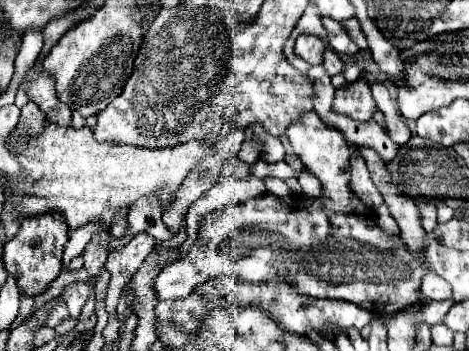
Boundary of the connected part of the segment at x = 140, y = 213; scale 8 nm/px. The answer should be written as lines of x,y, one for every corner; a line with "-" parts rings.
152,195
152,197
141,197
131,207
126,225
126,233
122,239
116,239
116,237
110,237
108,241
108,251
114,251
114,249
120,249
124,247
128,241
132,241
132,237
140,231
148,231
152,237
156,237
156,241
164,241
164,239
172,239
174,233
172,229
168,229
162,221
162,215
166,213
168,209
162,208
162,203
158,201
158,197

